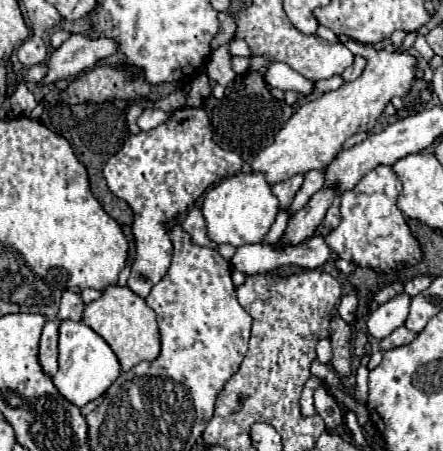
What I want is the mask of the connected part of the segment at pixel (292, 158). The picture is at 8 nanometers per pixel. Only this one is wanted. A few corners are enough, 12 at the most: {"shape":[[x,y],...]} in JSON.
{"shape":[[345,45],[365,73],[305,101],[253,159],[269,185],[323,171],[413,91],[417,57]]}

